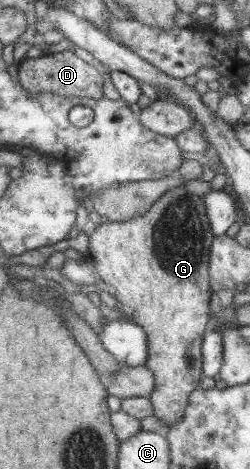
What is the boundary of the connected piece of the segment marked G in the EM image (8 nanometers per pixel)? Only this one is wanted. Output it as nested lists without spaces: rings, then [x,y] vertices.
[[[175,188],[163,193],[152,205],[147,212],[123,222],[101,221],[88,236],[88,253],[87,257],[91,261],[95,275],[104,283],[105,290],[109,295],[115,298],[119,303],[116,304],[115,310],[118,311],[118,318],[134,322],[139,325],[146,334],[147,341],[147,358],[144,365],[150,370],[154,378],[154,387],[148,394],[152,406],[152,415],[158,418],[161,423],[166,424],[165,428],[175,424],[185,412],[188,403],[189,393],[199,386],[202,378],[202,356],[200,346],[204,332],[207,330],[209,318],[209,299],[210,299],[210,280],[208,277],[208,258],[210,257],[210,246],[212,245],[214,234],[212,233],[206,210],[202,201],[202,195],[193,192],[185,192],[183,188]]]

